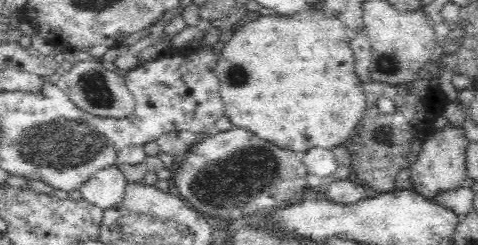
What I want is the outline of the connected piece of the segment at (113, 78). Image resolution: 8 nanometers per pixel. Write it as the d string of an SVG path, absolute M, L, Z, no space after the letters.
M98 59L78 61L70 71L55 77L54 83L70 97L79 109L95 117L123 119L134 113L134 97L127 89L123 77L117 75L110 65Z

